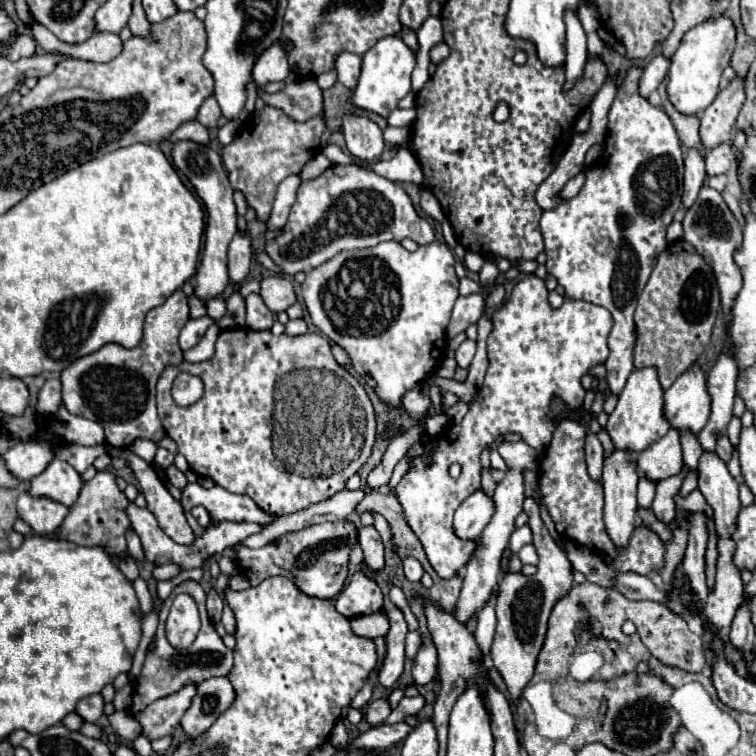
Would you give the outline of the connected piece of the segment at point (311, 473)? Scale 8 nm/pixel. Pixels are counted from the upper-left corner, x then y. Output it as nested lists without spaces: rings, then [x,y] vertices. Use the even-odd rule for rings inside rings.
[[[224,330],[216,340],[214,358],[198,364],[182,362],[180,366],[166,368],[162,372],[162,378],[158,380],[156,400],[164,430],[178,444],[178,452],[186,456],[190,468],[198,476],[214,480],[214,484],[226,488],[228,492],[250,496],[260,510],[272,516],[298,512],[344,490],[346,480],[354,474],[354,468],[358,472],[368,460],[376,438],[374,410],[362,384],[338,362],[334,362],[330,354],[330,342],[314,332],[302,336],[276,336],[270,330]],[[180,372],[196,374],[204,382],[204,396],[186,408],[178,406],[172,396],[168,396],[172,382]]]

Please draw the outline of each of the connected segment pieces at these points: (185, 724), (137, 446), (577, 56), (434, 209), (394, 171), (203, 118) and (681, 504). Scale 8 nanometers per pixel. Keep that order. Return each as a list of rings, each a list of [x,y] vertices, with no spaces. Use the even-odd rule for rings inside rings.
[[[226,676],[208,678],[198,684],[198,692],[192,698],[190,708],[182,716],[182,728],[190,738],[204,734],[216,718],[234,702],[236,694]]]
[[[138,440],[130,446],[130,450],[134,454],[138,454],[142,460],[146,460],[148,464],[154,462],[154,454],[156,454],[156,444],[154,442],[146,442],[146,440]]]
[[[564,10],[564,22],[566,22],[566,90],[582,76],[584,64],[586,64],[586,34],[580,24],[580,18],[576,10]]]
[[[422,190],[420,206],[422,206],[422,210],[424,210],[430,218],[434,218],[434,220],[438,220],[438,222],[442,222],[442,220],[444,220],[444,212],[442,212],[440,202],[438,202],[438,200],[434,198],[434,194],[430,194],[428,190]]]
[[[400,148],[392,160],[368,162],[368,164],[360,164],[360,168],[374,170],[376,174],[380,174],[392,182],[414,182],[418,186],[422,184],[420,166],[418,166],[416,158],[412,156],[412,152],[406,148]]]
[[[208,98],[202,106],[200,106],[200,112],[198,112],[198,122],[200,124],[204,124],[206,128],[216,128],[216,122],[218,122],[218,118],[220,118],[220,106],[218,106],[218,102],[214,100],[214,98]]]
[[[694,490],[694,492],[688,496],[688,500],[686,500],[686,498],[676,496],[676,504],[678,504],[678,508],[686,508],[688,512],[694,512],[694,510],[704,510],[704,512],[708,514],[708,518],[712,518],[712,514],[714,514],[712,506],[706,502],[706,498],[704,498],[698,490]]]

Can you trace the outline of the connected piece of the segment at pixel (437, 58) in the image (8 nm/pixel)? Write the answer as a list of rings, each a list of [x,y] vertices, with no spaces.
[[[440,42],[438,46],[434,46],[434,50],[430,50],[430,58],[434,64],[440,64],[448,56],[450,56],[450,46],[446,42]]]

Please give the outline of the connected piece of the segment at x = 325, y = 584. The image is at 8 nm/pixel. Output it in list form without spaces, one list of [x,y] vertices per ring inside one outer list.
[[[340,520],[340,522],[324,522],[312,524],[300,532],[290,532],[270,542],[258,550],[242,546],[238,550],[238,568],[252,586],[258,586],[262,580],[270,576],[290,576],[294,584],[308,596],[332,600],[340,594],[344,580],[348,576],[348,556],[354,544],[358,542],[358,530],[354,522]]]

